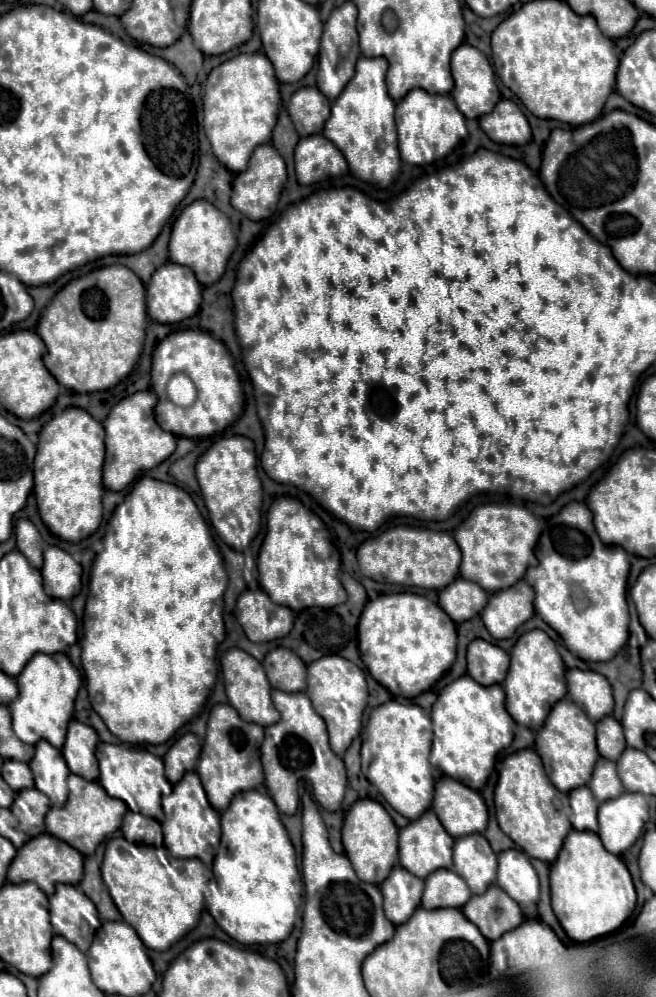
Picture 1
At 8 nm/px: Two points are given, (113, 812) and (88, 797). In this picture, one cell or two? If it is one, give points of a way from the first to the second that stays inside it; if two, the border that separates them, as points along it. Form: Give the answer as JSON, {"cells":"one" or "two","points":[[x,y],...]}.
{"cells":"one","points":[[103,815]]}

